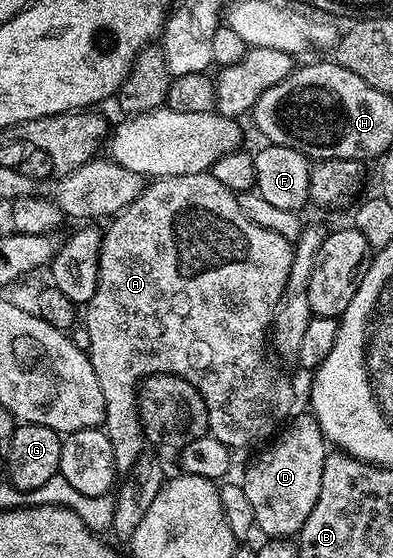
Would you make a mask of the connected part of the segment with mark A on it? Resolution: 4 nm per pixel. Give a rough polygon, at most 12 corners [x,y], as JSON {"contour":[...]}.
{"contour":[[209,172],[102,235],[84,349],[115,471],[138,383],[196,387],[235,451],[293,384],[266,363],[292,243]]}

